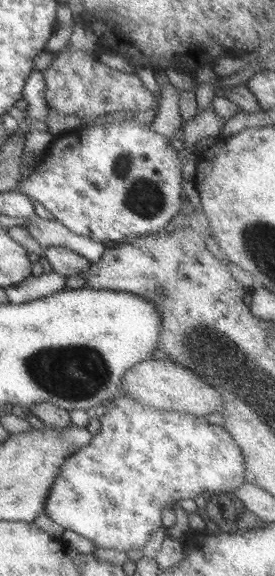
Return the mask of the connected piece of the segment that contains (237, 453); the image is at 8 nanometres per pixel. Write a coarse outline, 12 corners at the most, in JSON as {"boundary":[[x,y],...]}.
{"boundary":[[115,396],[46,514],[142,550],[161,512],[246,483],[225,427]]}

